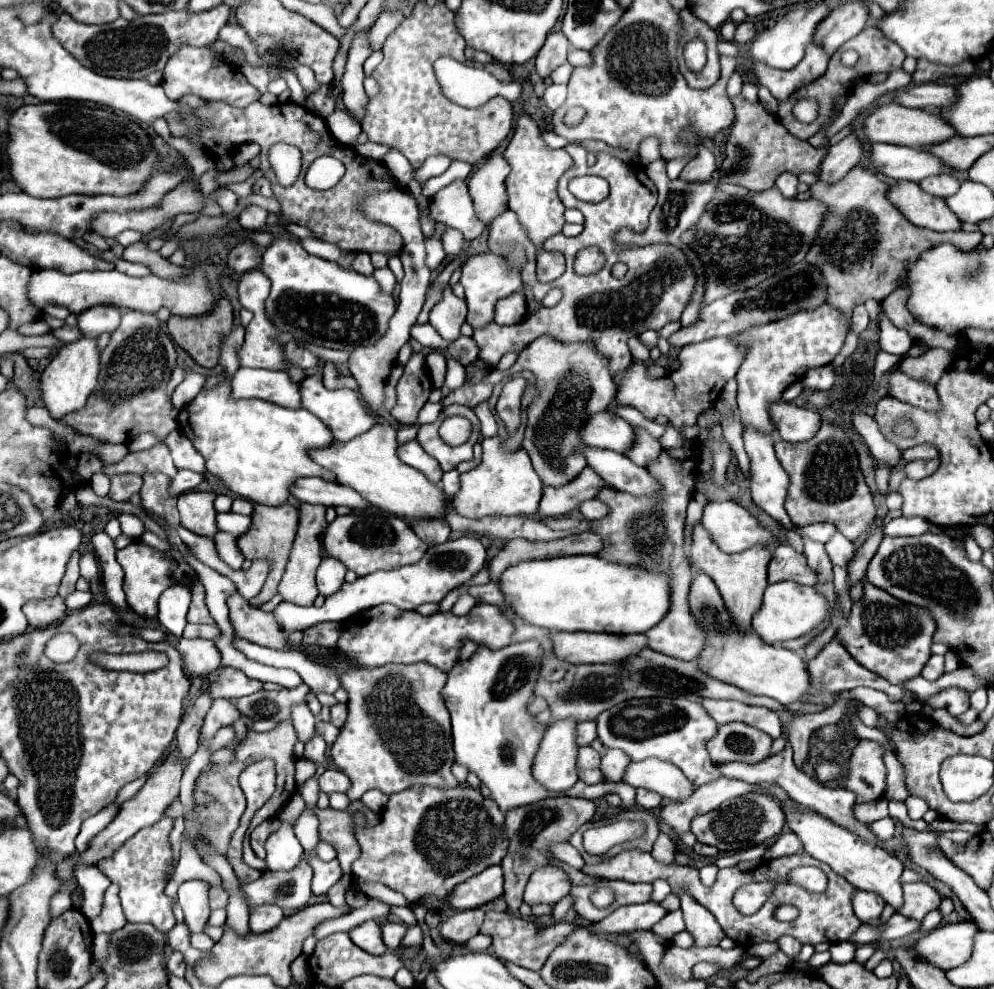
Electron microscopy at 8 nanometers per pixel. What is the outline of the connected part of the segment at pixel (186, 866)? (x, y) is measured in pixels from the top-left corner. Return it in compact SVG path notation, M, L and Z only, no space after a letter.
M182 836L182 856L180 856L180 862L172 874L172 880L168 882L166 886L166 894L170 898L174 899L173 912L178 923L184 922L184 915L182 909L178 903L176 890L178 886L184 882L184 880L194 880L194 878L200 878L200 880L206 880L208 884L212 886L220 886L222 880L218 876L218 872L214 872L208 864L204 864L196 852L196 848L192 846L192 842L188 842L188 838Z

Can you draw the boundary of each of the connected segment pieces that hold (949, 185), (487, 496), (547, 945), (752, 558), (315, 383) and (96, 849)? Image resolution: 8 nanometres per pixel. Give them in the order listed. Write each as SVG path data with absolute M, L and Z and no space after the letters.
M938 174L938 176L928 176L920 182L920 188L932 196L952 196L960 188L960 182L950 176L950 174Z
M484 438L482 448L482 462L474 470L460 474L460 492L452 500L454 510L466 518L484 518L490 514L536 514L544 484L534 472L528 454L522 448L506 452L496 438Z
M486 912L486 918L484 918L480 932L492 936L492 948L494 948L496 958L500 958L504 962L514 962L522 968L538 972L546 964L552 950L558 944L562 944L578 928L580 926L574 922L556 922L550 926L538 926L536 922L530 922L530 920L520 918L516 914L510 914L510 912Z
M700 524L694 526L690 562L692 562L694 568L702 570L704 574L708 574L716 582L716 586L720 588L720 594L722 594L732 618L736 618L736 624L740 624L742 628L750 628L750 618L760 608L762 594L768 586L766 568L768 568L770 558L772 558L772 552L768 550L766 544L762 544L762 546L756 544L750 550L744 550L740 554L724 554L716 548L716 544L710 542L708 532Z
M310 374L300 382L300 396L302 396L302 408L308 408L314 416L318 416L334 434L336 442L348 442L366 430L370 430L376 424L376 416L368 412L364 402L360 400L360 394L350 388L340 390L326 390L322 384L320 374Z
M168 754L168 758L150 772L146 784L136 792L136 796L132 796L130 800L126 800L122 806L120 806L120 812L118 816L104 828L100 830L90 842L88 842L88 848L84 852L74 852L74 854L68 854L66 858L60 858L60 862L56 864L56 876L60 880L60 886L70 886L76 882L76 876L74 876L74 866L76 864L84 864L84 866L96 866L98 862L106 860L106 858L112 858L112 854L126 842L130 840L138 830L146 828L146 826L152 826L156 824L160 818L162 818L162 812L172 804L172 800L178 798L178 792L180 792L180 778L182 778L182 772L184 772L184 764L178 764L172 754Z

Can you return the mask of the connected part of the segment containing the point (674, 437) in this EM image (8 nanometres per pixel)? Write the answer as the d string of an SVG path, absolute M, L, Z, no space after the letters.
M666 424L666 432L662 434L662 438L658 440L662 448L672 448L672 446L678 446L680 444L680 434L674 430L672 424Z

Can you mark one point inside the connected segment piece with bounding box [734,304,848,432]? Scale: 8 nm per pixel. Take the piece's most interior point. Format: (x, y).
(778, 353)

